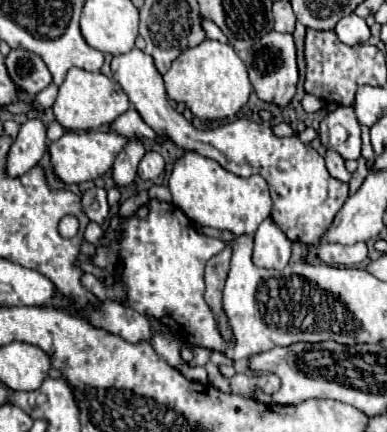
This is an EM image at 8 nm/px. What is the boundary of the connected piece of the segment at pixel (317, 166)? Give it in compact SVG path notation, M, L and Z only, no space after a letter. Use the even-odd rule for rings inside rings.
M133 47L125 55L113 57L111 71L113 79L123 87L129 101L139 111L141 119L159 137L171 139L183 151L195 151L203 157L215 159L223 169L239 177L251 177L259 173L271 189L271 219L277 223L277 227L291 241L315 243L323 239L333 223L333 217L347 201L347 185L329 175L323 157L311 145L301 143L297 135L279 139L273 135L271 125L261 125L251 119L237 119L233 123L225 123L213 129L193 127L193 123L189 123L169 105L163 79L155 69L153 59L137 47Z

